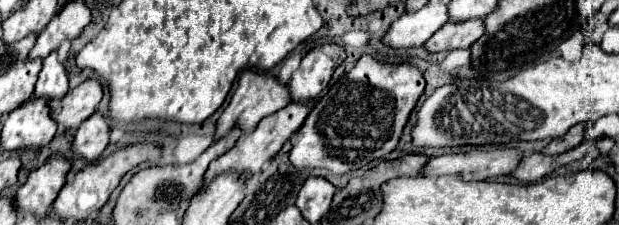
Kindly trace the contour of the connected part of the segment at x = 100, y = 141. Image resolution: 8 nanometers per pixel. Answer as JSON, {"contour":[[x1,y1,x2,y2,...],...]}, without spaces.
{"contour":[[96,111,94,115,90,115,90,119,86,119,86,121,78,127,72,149,74,149,76,153,84,155,88,161,94,161,94,159,98,159,100,153,106,149,108,137,110,137,108,121]]}

